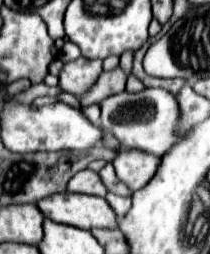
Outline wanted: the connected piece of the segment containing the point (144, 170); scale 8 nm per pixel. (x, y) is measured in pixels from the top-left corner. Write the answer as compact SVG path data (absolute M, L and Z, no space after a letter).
M123 150L113 160L117 178L123 184L127 184L131 192L139 190L153 178L157 164L159 164L159 158L143 150Z

